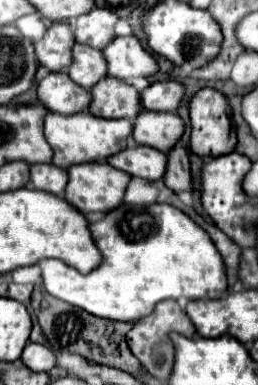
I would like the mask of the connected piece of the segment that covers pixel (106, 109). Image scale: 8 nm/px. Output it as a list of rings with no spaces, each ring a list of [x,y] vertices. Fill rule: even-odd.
[[[103,77],[91,89],[91,95],[93,95],[93,103],[89,111],[95,117],[133,121],[137,119],[137,113],[143,111],[139,91],[115,77]]]

